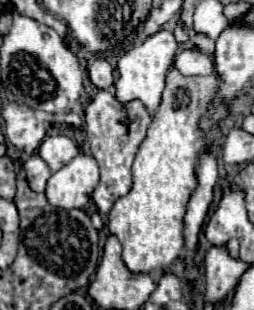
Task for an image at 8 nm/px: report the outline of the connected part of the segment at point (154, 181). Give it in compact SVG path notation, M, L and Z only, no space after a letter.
M171 68L167 74L167 86L163 90L161 106L159 106L157 114L153 116L147 138L139 146L139 152L133 162L133 188L127 196L123 196L115 202L115 206L109 214L109 222L107 222L109 232L113 236L117 236L123 246L125 266L135 274L153 274L155 270L169 270L185 246L183 218L185 218L187 202L197 188L195 172L197 172L199 156L205 152L207 142L209 142L207 132L203 132L199 126L199 120L211 108L217 94L219 94L219 76L217 74L185 78L175 68Z

